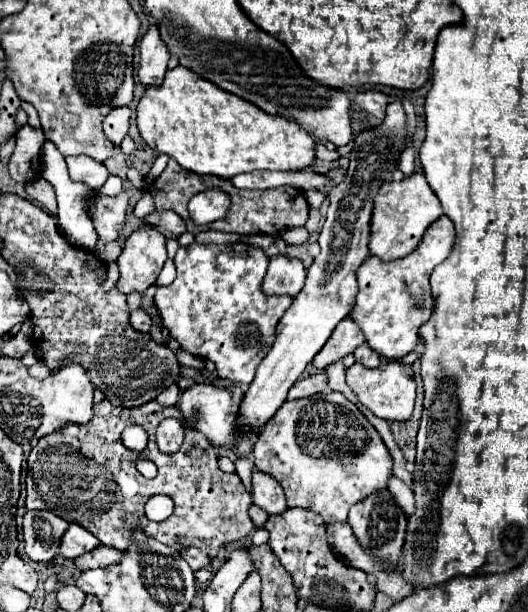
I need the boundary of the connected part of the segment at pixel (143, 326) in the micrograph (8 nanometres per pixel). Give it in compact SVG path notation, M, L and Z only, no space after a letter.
M139 308L139 310L135 310L135 312L131 312L129 314L131 318L129 318L129 324L137 330L137 332L149 332L149 326L151 326L151 318Z

